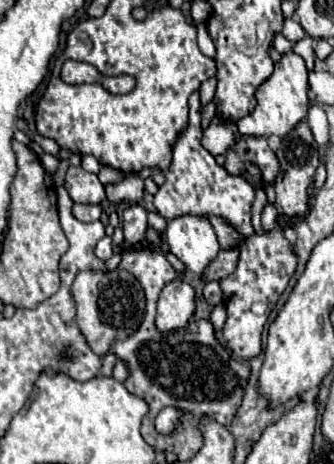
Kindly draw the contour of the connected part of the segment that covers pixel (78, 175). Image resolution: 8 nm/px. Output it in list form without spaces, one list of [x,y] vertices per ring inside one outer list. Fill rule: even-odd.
[[[70,168],[70,180],[64,180],[64,188],[68,190],[70,198],[78,204],[102,204],[104,202],[104,186],[96,174],[90,174],[82,168]]]

